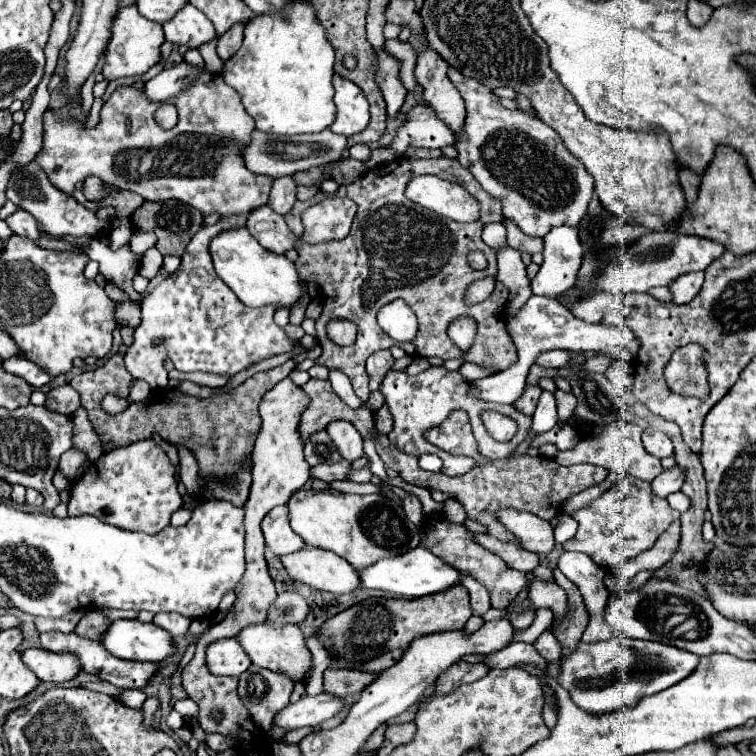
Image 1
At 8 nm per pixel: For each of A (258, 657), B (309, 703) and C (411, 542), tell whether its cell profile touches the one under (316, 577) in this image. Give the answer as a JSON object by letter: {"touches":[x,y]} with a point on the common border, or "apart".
{"A":"apart","B":"apart","C":{"touches":[336,554]}}

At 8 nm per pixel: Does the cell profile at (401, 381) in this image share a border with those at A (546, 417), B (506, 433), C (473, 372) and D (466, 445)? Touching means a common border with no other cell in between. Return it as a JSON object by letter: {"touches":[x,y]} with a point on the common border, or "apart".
{"A":{"touches":[531,424]},"B":{"touches":[505,415]},"C":{"touches":[462,376]},"D":{"touches":[448,451]}}

